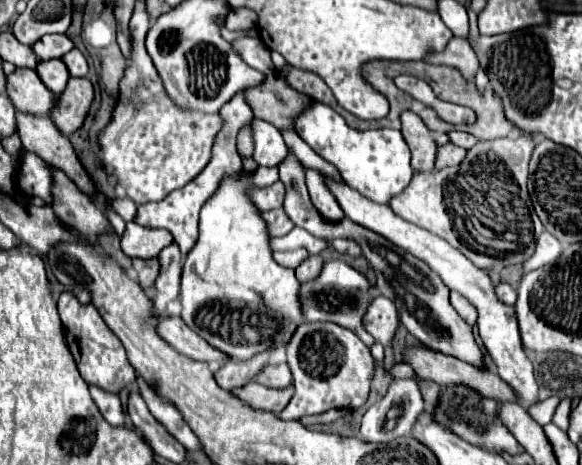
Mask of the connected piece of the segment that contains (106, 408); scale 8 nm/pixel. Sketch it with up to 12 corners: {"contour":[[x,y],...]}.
{"contour":[[94,385],[90,395],[110,425],[124,425],[124,411],[116,393]]}

